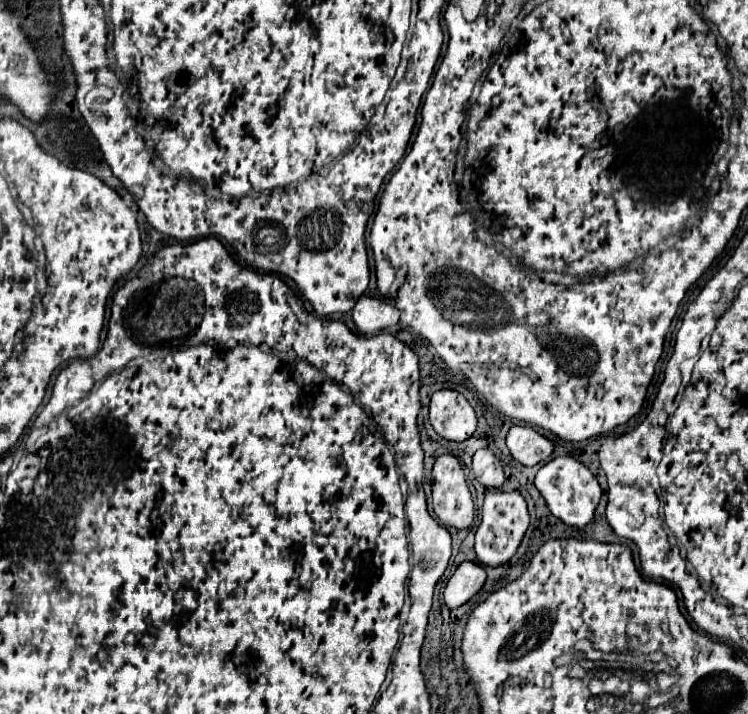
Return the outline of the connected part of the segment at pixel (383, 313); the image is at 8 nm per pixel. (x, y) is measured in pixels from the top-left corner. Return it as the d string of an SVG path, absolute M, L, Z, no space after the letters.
M361 296L353 308L353 322L357 324L359 332L375 334L399 322L399 310L383 300Z

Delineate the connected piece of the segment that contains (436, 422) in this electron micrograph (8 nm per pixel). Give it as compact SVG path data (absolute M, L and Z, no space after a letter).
M439 390L431 396L429 420L441 438L455 442L467 440L477 428L473 406L455 390Z

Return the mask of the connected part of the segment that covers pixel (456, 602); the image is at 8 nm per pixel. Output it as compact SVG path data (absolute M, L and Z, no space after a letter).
M461 562L445 586L447 608L459 608L485 584L485 568L475 562Z

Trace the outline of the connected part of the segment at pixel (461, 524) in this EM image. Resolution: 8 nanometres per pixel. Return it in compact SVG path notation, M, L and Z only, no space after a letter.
M443 454L435 460L431 488L433 510L439 522L449 528L469 528L475 506L461 464L453 454Z

